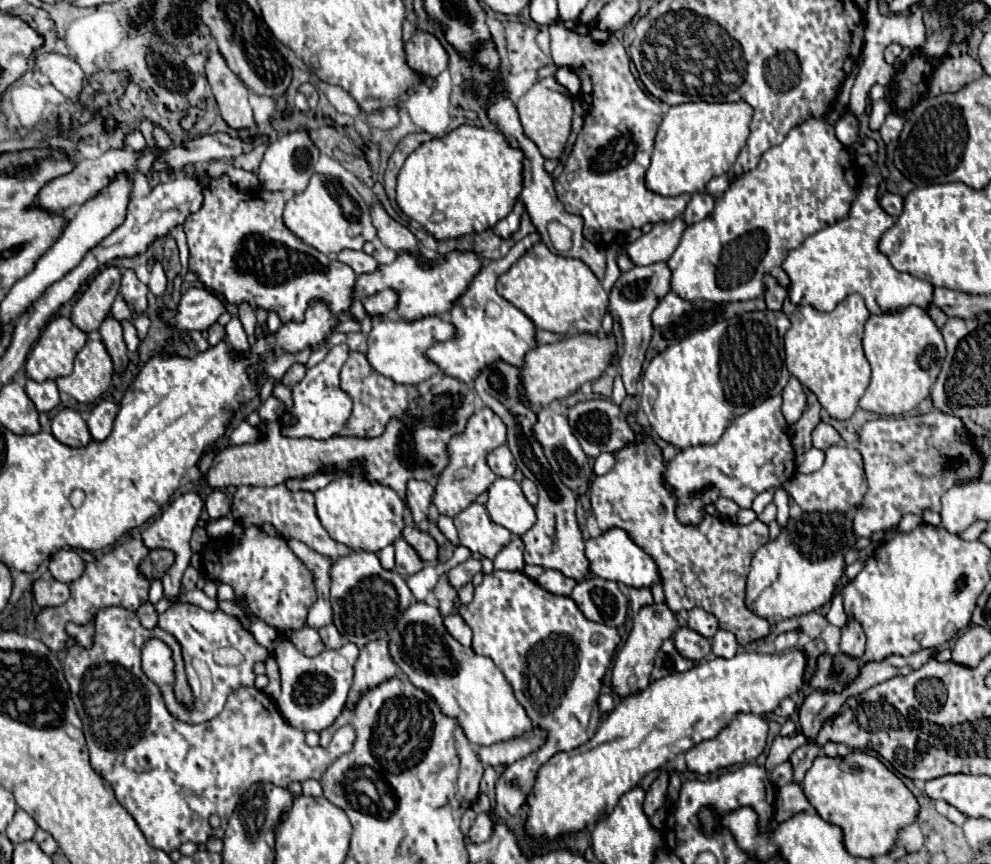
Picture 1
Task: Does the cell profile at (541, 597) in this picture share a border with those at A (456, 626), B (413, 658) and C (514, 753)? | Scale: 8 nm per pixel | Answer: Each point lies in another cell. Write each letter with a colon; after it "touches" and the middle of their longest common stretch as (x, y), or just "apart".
A: touches (467, 624)
B: touches (508, 683)
C: touches (532, 750)

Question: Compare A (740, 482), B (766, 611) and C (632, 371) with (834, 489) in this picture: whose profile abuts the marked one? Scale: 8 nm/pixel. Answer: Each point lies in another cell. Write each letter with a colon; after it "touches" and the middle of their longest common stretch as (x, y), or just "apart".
A: touches (788, 479)
B: touches (828, 512)
C: apart

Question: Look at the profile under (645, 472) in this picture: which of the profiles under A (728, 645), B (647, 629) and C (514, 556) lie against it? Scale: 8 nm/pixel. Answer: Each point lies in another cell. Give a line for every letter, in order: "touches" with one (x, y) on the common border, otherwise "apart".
A: touches (734, 636)
B: touches (670, 608)
C: apart

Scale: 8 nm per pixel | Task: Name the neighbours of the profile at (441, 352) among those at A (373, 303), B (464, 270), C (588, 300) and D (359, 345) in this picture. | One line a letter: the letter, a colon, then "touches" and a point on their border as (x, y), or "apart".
A: apart
B: touches (466, 289)
C: touches (507, 299)
D: apart

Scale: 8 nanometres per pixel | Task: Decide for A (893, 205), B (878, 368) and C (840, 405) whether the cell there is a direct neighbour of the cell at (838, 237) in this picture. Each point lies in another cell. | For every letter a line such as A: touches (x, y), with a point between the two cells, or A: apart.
A: touches (883, 209)
B: touches (899, 309)
C: touches (838, 303)

